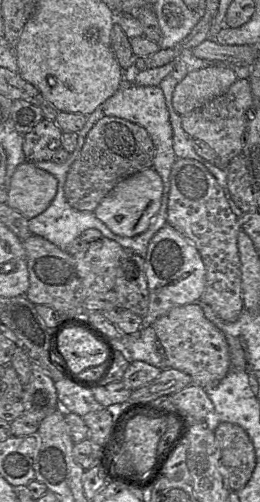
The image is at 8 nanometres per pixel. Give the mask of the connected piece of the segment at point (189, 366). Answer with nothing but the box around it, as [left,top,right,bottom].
[152,303,230,389]

